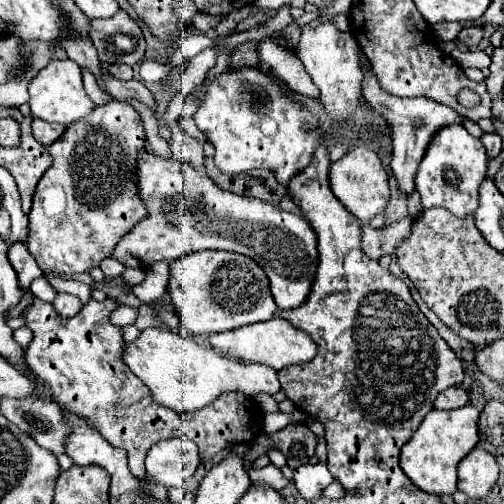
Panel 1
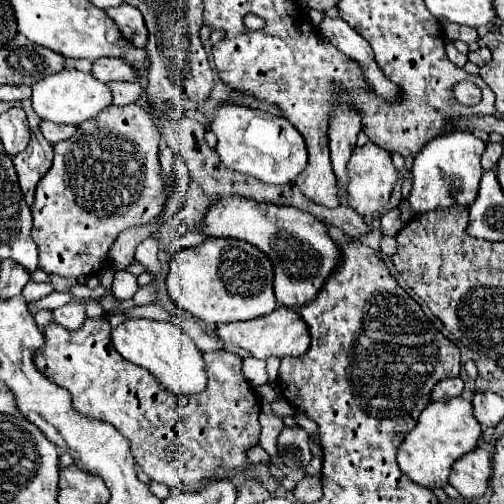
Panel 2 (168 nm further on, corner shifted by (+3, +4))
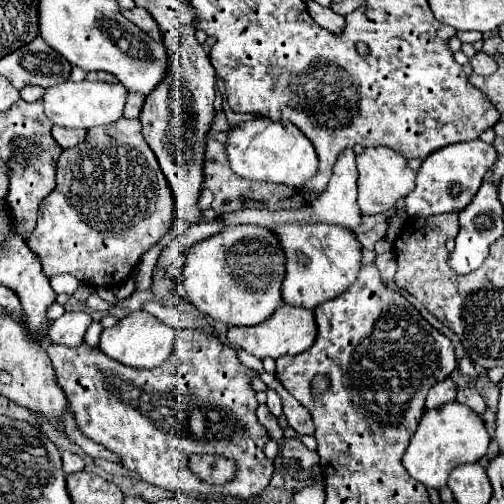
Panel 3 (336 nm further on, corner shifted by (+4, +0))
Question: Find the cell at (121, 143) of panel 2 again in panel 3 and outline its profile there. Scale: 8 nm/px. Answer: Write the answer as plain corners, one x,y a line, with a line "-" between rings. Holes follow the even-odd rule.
119,119
117,123
105,127
93,127
87,137
77,147
65,149
57,161
57,185
41,201
37,227
27,239
27,245
41,257
43,273
47,277
57,273
69,273
89,287
105,287
123,283
133,267
139,263
141,255
155,245
163,233
169,231
173,221
173,193
169,191
169,181
165,179
159,163
141,135
139,119
-
91,215
91,217
89,217
-
105,243
105,247
101,245
-
109,245
109,261
105,263
105,249
-
105,263
105,275
101,267
-
107,277
107,281
105,281
-
105,281
105,283
103,283

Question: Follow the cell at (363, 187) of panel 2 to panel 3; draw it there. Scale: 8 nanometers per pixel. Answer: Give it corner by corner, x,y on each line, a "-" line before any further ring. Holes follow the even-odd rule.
369,147
361,155
357,155
359,169
359,209
365,215
385,213
395,207
397,199
405,197
415,187
415,171
409,169
407,161
389,147

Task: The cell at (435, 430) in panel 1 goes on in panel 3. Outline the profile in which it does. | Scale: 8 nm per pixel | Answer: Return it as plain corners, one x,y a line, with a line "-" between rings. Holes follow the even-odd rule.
453,401
445,403
437,409
427,409
419,421
415,435
403,455
403,467
409,471
413,479
423,483
425,487
441,489
447,483
449,473
461,463
475,463
487,455
487,445
491,437
477,413
469,407

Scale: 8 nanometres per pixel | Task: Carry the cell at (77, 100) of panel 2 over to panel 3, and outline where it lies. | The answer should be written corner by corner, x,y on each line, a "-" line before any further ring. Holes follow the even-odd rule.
67,79
65,83
53,85
45,89
43,105
45,115
61,127
69,129
91,129
95,125
107,125
123,117
123,105
125,105
127,89
121,83
99,83
99,81
81,81
75,83

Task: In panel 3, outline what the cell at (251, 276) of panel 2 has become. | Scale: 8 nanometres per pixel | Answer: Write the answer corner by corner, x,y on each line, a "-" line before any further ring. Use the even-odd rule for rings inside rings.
239,225
195,243
185,259
181,285
189,303
223,325
257,325
283,303
281,283
285,255
275,235
265,227

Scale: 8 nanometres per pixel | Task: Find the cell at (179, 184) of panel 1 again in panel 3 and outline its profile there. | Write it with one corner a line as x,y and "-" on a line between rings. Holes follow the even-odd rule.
281,223
271,227
285,251
285,279
281,287
287,305
315,309
319,303
341,295
355,279
361,267
361,245
353,231
327,223

